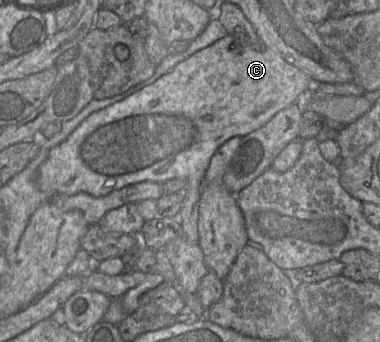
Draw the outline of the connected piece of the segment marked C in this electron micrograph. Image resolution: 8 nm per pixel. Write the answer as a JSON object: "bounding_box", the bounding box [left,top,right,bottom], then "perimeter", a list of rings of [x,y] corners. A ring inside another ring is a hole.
{"bounding_box":[36,35,313,243],"perimeter":[[[227,35],[212,45],[197,51],[186,60],[178,63],[171,71],[158,78],[151,85],[144,87],[124,100],[116,102],[89,115],[66,138],[65,141],[50,149],[47,158],[38,169],[36,177],[36,184],[38,188],[42,192],[51,195],[74,195],[84,192],[94,197],[103,197],[112,193],[113,191],[117,191],[124,187],[144,181],[164,183],[174,178],[185,179],[187,181],[187,187],[183,192],[183,205],[178,215],[178,219],[182,227],[182,236],[189,243],[198,243],[198,216],[202,186],[204,185],[205,174],[214,153],[230,138],[244,137],[247,134],[261,128],[274,115],[284,108],[295,104],[296,102],[303,102],[311,91],[311,84],[313,81],[308,75],[295,67],[293,64],[290,64],[274,50],[266,48],[264,45],[259,48],[252,44],[252,42],[247,43],[245,39],[246,37],[246,35],[243,35],[242,37],[235,38],[233,35]]]}

